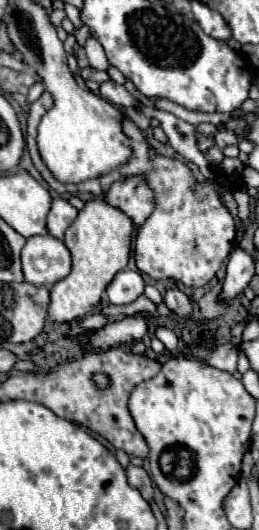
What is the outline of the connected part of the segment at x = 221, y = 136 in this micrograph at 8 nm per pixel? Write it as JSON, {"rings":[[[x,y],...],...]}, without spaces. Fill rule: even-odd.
{"rings":[[[223,129],[223,131],[217,131],[213,139],[215,139],[215,145],[217,145],[219,149],[223,149],[223,147],[229,145],[229,143],[239,143],[239,139],[237,139],[231,131],[225,131],[225,129]]]}

